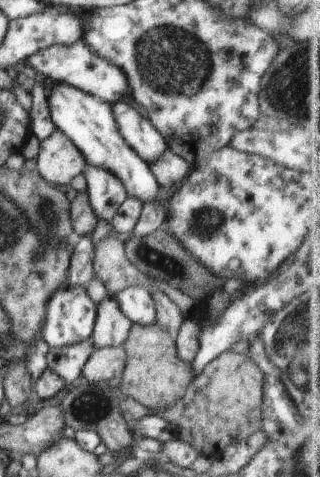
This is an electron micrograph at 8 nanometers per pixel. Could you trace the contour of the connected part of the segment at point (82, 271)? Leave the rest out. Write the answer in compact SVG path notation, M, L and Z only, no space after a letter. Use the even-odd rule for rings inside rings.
M83 234L80 241L71 252L71 260L68 268L67 285L87 287L89 280L94 275L94 247L91 240L92 234Z

